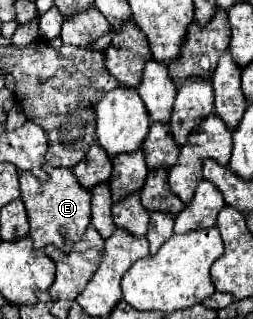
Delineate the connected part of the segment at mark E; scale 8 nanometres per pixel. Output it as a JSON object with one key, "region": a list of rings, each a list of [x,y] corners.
{"region":[[[49,167],[49,181],[45,183],[41,183],[29,173],[21,173],[19,183],[21,183],[21,201],[25,203],[31,223],[29,237],[33,239],[33,245],[37,249],[55,245],[63,253],[67,253],[71,245],[83,237],[85,229],[91,223],[91,193],[81,189],[71,169],[63,169],[63,167]]]}

